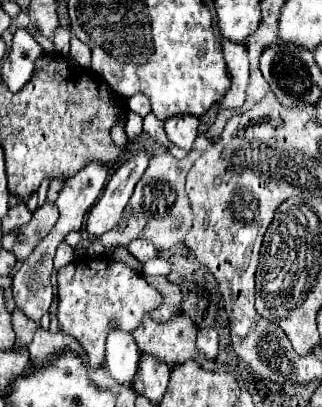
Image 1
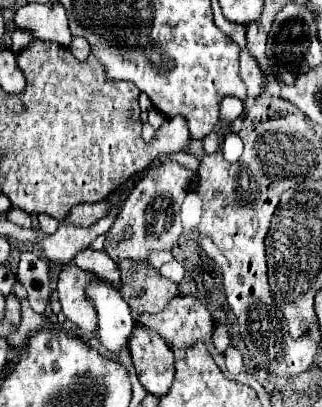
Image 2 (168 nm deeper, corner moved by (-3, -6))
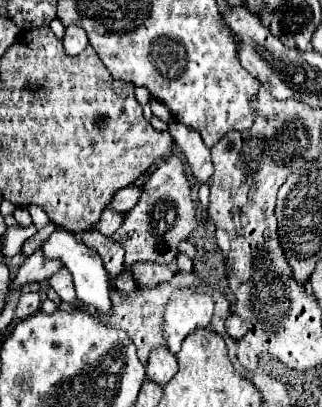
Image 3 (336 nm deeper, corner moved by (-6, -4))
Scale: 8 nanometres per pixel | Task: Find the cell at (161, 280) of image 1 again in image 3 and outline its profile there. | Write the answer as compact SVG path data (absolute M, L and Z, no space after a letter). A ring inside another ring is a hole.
M134 262L130 268L134 274L134 280L140 286L156 286L162 282L168 282L172 278L172 268L166 264L154 264L154 262Z

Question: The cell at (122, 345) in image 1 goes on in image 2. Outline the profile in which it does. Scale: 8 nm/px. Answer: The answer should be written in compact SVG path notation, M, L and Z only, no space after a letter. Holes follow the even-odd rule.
M95 284L87 288L87 296L93 302L99 316L99 340L115 356L129 348L135 320L127 302L107 284Z

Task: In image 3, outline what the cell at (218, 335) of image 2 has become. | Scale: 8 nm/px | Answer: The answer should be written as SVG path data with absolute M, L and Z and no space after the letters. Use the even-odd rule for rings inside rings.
M232 314L228 320L226 320L226 328L228 328L228 334L236 340L240 340L246 332L248 332L248 322L244 318L238 318L236 314Z

